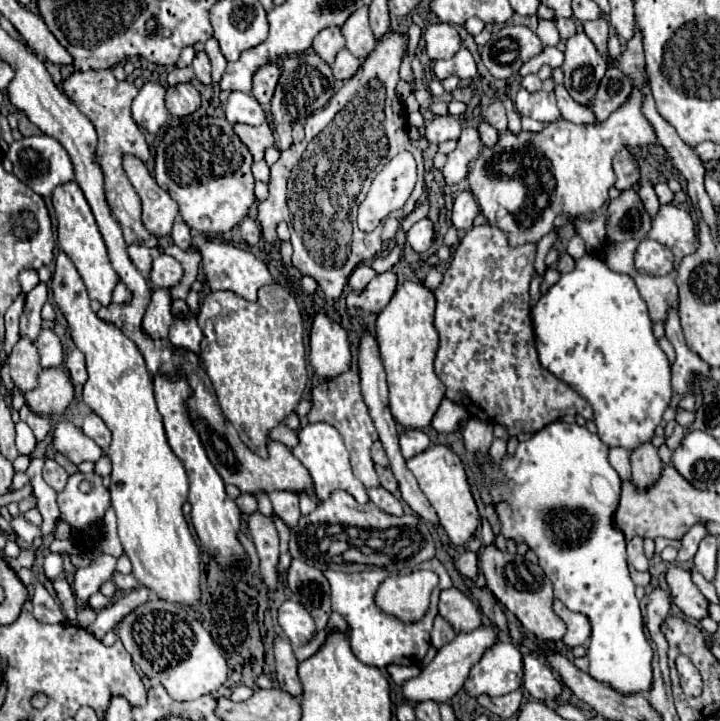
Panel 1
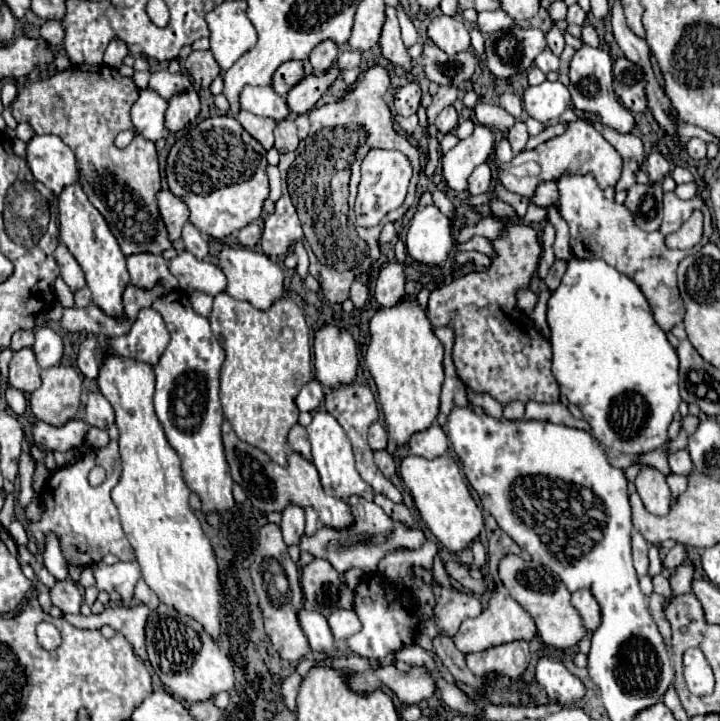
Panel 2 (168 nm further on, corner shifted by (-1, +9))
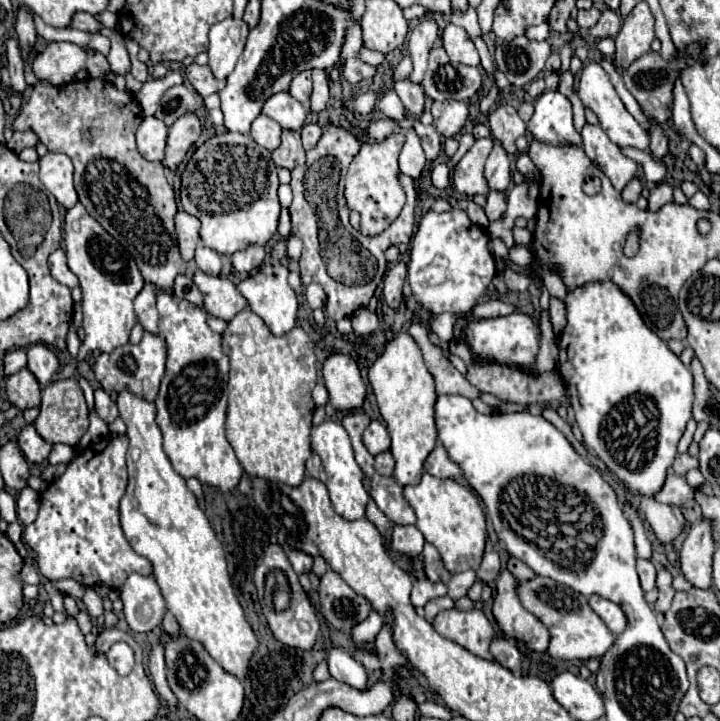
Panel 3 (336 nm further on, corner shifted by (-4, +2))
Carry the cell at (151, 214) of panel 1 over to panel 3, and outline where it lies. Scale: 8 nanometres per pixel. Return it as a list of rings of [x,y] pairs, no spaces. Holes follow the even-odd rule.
[[[178,211],[176,215],[176,233],[178,233],[178,247],[184,261],[194,259],[194,251],[200,241],[200,221],[184,211]]]

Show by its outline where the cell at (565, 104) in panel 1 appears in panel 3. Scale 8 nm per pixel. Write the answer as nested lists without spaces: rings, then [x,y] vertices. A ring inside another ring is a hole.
[[[636,177],[636,179],[632,179],[632,181],[626,185],[626,189],[622,191],[622,199],[624,199],[626,203],[636,203],[638,197],[640,197],[640,191],[642,191],[642,185],[640,185],[640,181],[638,181],[638,177]]]

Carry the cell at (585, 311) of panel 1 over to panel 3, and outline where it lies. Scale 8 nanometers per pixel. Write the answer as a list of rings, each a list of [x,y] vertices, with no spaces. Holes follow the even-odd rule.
[[[608,281],[584,285],[584,289],[568,293],[566,311],[568,325],[558,339],[558,371],[568,385],[584,441],[630,495],[654,497],[666,481],[666,473],[678,453],[678,441],[692,417],[692,371],[644,325],[632,301]]]

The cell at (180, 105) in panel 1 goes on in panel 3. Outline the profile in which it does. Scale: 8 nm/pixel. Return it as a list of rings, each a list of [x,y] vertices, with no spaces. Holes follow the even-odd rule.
[[[188,113],[180,117],[180,121],[176,121],[176,125],[172,125],[172,129],[168,131],[168,147],[166,147],[166,157],[162,163],[170,169],[178,169],[188,149],[200,137],[200,131],[202,131],[202,125],[196,115]]]

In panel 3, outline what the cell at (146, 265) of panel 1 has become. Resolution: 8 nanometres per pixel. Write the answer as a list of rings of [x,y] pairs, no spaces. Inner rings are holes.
[[[148,283],[144,287],[144,293],[140,293],[140,297],[136,297],[134,301],[134,309],[136,309],[136,317],[140,321],[140,325],[144,327],[144,331],[158,335],[158,313],[156,313],[156,293],[154,293],[156,285]]]

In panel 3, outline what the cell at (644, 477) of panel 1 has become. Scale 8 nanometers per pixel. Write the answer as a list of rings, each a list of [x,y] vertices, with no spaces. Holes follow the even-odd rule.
[[[642,497],[638,507],[650,523],[656,541],[664,547],[670,547],[686,527],[686,519],[678,505],[662,505],[652,497]]]

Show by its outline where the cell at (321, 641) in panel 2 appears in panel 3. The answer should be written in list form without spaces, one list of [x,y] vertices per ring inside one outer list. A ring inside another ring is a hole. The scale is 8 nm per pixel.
[[[328,647],[328,667],[330,667],[330,675],[340,681],[346,683],[358,691],[366,691],[368,689],[368,673],[366,669],[354,661],[344,649],[340,647]]]

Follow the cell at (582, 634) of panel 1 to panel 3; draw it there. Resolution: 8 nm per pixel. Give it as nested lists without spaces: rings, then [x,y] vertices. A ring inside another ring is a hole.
[[[592,595],[588,599],[588,603],[592,605],[592,609],[600,615],[600,619],[608,625],[608,629],[612,629],[612,633],[622,633],[626,629],[626,615],[622,611],[620,605],[600,597],[600,595]]]

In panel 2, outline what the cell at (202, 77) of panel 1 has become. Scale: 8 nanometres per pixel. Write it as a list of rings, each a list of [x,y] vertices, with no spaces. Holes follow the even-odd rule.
[[[197,50],[197,52],[191,52],[183,64],[185,72],[195,80],[199,82],[201,86],[209,86],[213,82],[213,78],[221,72],[221,68],[217,66],[215,58],[213,58],[213,52],[211,50]]]

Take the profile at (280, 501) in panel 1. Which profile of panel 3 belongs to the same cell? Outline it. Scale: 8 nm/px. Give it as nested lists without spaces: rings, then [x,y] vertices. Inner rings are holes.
[[[290,551],[288,553],[288,559],[290,559],[290,563],[292,563],[292,567],[294,567],[294,571],[298,573],[298,575],[302,575],[302,573],[310,573],[310,569],[312,569],[312,559],[310,557],[304,557],[304,553],[296,553],[296,551]]]

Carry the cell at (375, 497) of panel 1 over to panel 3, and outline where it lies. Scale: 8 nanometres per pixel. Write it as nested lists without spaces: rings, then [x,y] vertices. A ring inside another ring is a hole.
[[[394,525],[394,549],[408,557],[418,557],[424,547],[424,537],[420,537],[420,531],[414,525]]]

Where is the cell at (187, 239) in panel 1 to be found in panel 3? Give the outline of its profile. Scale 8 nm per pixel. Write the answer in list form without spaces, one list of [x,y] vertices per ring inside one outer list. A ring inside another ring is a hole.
[[[200,245],[200,247],[196,249],[194,261],[196,261],[196,265],[200,267],[200,271],[204,271],[204,273],[208,273],[208,275],[218,277],[220,271],[222,271],[222,259],[220,259],[220,255],[218,255],[216,251],[208,249],[208,247],[202,247],[202,245]]]

